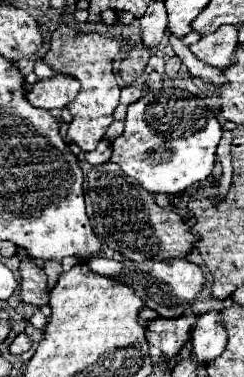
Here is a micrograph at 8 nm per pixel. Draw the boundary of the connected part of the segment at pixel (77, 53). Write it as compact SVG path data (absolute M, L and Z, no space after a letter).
M60 23L50 37L50 49L42 61L48 67L52 67L56 73L66 73L80 81L78 97L70 105L66 105L66 109L72 113L72 121L68 125L66 135L68 141L76 143L82 151L92 151L96 143L104 137L108 125L114 121L112 111L118 105L120 85L116 81L112 65L116 57L124 55L126 47L128 47L126 39L120 37L106 39L100 33L82 33L66 23Z

